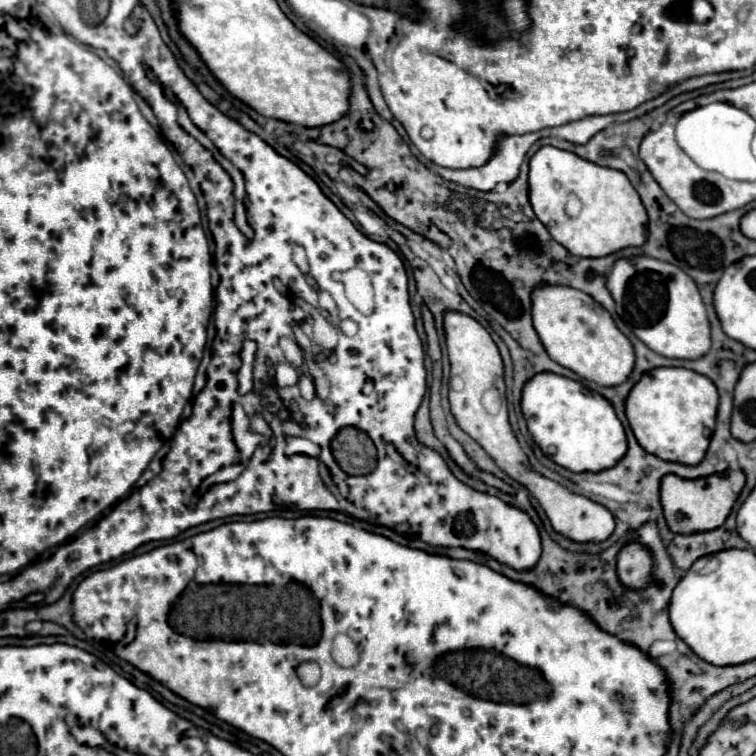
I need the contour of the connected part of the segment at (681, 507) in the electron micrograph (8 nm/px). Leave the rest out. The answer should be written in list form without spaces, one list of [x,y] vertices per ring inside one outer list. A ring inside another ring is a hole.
[[[727,469],[723,473],[699,479],[681,479],[677,475],[665,475],[661,479],[659,497],[669,529],[679,535],[691,535],[721,527],[743,485],[745,485],[745,475],[741,469]]]

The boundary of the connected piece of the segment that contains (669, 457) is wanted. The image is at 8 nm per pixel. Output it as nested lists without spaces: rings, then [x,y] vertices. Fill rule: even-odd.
[[[657,367],[641,377],[627,397],[627,419],[639,445],[665,461],[697,465],[709,447],[717,417],[717,387],[701,373],[681,367]]]

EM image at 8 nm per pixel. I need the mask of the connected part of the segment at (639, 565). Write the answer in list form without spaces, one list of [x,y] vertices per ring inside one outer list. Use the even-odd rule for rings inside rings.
[[[629,543],[627,547],[623,547],[619,551],[617,571],[619,571],[621,581],[627,587],[633,587],[633,589],[645,587],[649,581],[649,575],[651,575],[651,567],[653,567],[651,555],[643,545]]]

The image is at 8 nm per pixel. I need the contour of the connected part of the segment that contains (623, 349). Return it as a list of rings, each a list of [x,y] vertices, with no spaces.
[[[563,285],[537,287],[533,291],[533,325],[553,361],[601,387],[627,381],[635,367],[631,341],[617,329],[609,311],[579,289]]]

